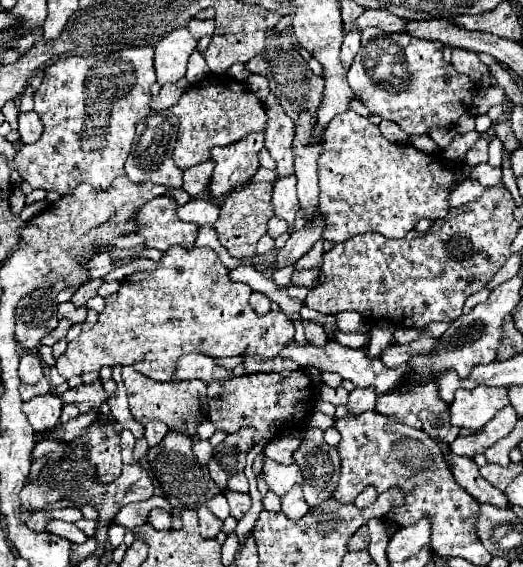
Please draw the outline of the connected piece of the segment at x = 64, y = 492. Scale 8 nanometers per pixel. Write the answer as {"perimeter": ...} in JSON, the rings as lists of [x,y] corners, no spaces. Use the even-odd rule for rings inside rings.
{"perimeter":[[[125,429],[125,433],[121,435],[123,439],[123,473],[119,479],[115,479],[109,485],[103,485],[95,479],[95,471],[93,465],[89,465],[89,461],[85,459],[85,449],[69,449],[65,441],[59,439],[43,439],[35,445],[33,449],[33,459],[39,457],[47,457],[47,465],[41,471],[39,479],[31,485],[25,485],[21,491],[21,505],[25,511],[33,511],[33,509],[43,509],[45,505],[53,505],[59,499],[71,499],[71,501],[83,501],[89,503],[93,507],[97,507],[99,511],[99,529],[93,535],[95,541],[105,543],[108,540],[107,529],[109,529],[109,521],[119,513],[121,507],[125,507],[131,501],[145,501],[153,495],[153,485],[151,485],[151,477],[149,473],[143,469],[143,465],[133,457],[133,447],[135,447],[135,437]]]}

